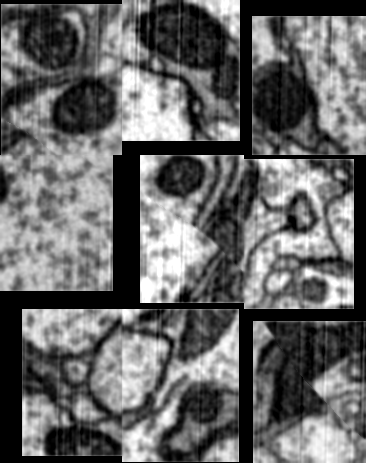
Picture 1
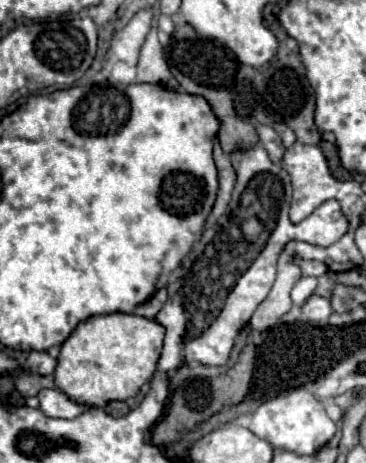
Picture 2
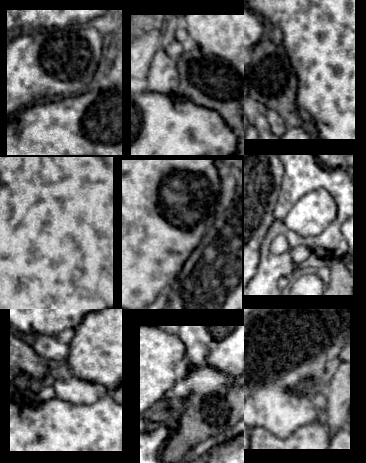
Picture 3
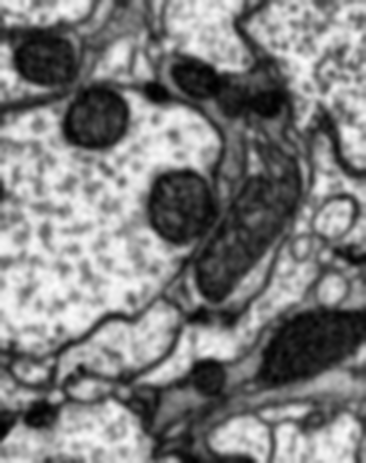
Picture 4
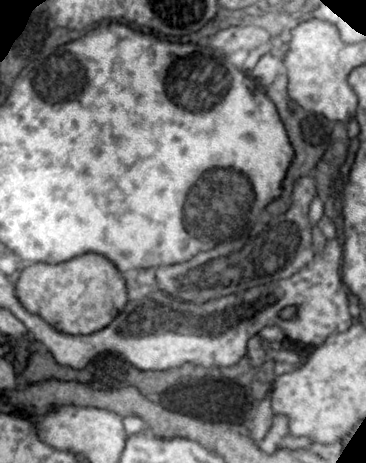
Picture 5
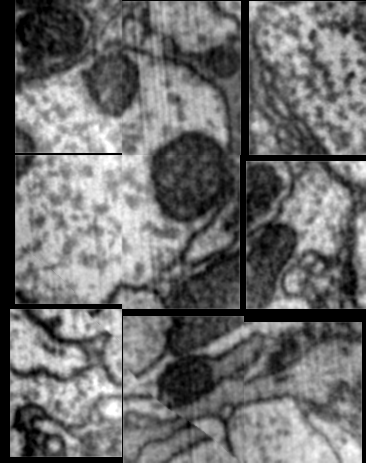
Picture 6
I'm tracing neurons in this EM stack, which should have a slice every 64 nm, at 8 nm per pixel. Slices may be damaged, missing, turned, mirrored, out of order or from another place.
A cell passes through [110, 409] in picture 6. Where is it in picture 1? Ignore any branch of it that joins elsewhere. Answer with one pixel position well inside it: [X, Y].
[85, 408]

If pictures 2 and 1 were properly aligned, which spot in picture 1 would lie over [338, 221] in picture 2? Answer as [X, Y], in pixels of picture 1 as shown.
[311, 214]

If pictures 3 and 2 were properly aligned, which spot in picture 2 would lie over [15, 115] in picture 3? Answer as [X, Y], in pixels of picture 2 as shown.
[8, 105]

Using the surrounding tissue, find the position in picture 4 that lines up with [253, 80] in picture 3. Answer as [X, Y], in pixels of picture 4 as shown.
[253, 109]

